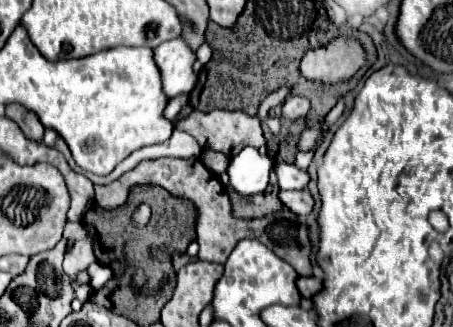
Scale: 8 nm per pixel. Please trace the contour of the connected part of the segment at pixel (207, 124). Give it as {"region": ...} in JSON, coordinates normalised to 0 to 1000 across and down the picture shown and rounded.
{"region":[[[424,336],[424,349],[415,361],[406,361],[402,373],[393,373],[389,391],[424,410],[446,453],[468,453],[477,465],[494,465],[503,483],[517,483],[543,446],[561,446],[561,453],[583,446],[574,361],[547,355],[547,349],[525,343],[525,336],[517,336],[517,343],[508,343],[508,336],[472,336],[472,343]]]}

